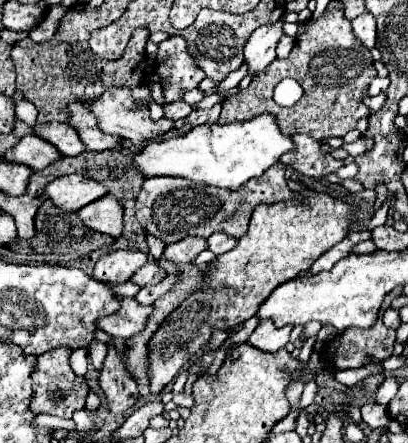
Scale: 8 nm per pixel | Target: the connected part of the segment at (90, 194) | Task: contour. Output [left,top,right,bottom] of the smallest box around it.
[43,175,107,211]

